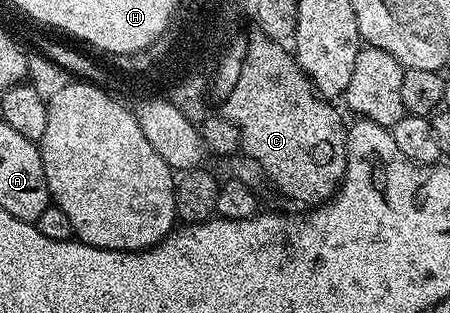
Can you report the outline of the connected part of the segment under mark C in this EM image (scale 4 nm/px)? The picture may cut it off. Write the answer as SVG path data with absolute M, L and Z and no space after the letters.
M257 35L257 38L248 42L248 48L243 54L245 62L241 65L241 81L237 81L233 85L233 90L229 93L229 98L225 101L225 110L223 116L231 123L237 125L239 135L241 136L240 148L245 151L246 155L269 176L269 181L285 196L290 197L293 201L302 201L302 206L316 207L324 205L334 193L341 187L341 181L345 178L345 139L347 136L346 122L341 122L341 117L316 93L314 82L311 80L308 73L302 69L296 56L282 42L269 40L264 35Z

